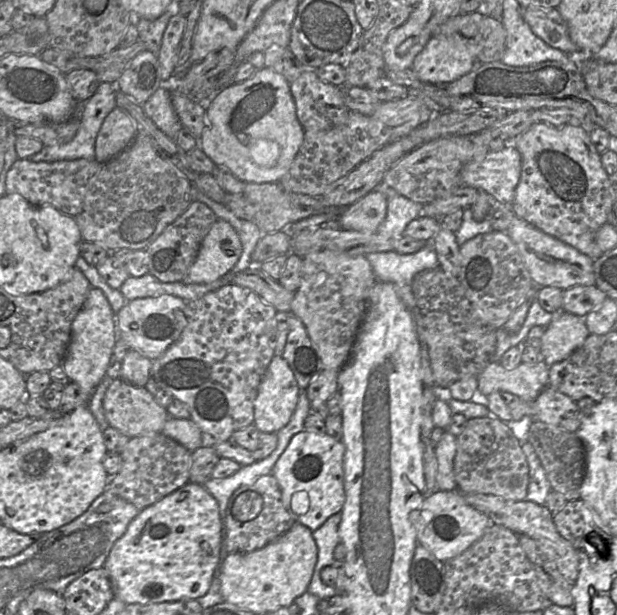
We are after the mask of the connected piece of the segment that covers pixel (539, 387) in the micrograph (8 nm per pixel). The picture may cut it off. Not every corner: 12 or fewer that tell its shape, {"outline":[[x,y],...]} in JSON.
{"outline":[[491,361],[476,378],[485,396],[536,399],[549,387],[544,361],[506,370]]}

